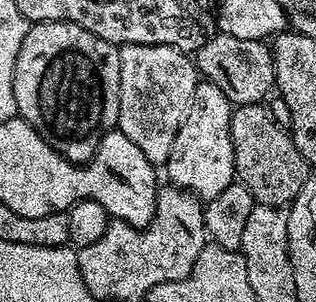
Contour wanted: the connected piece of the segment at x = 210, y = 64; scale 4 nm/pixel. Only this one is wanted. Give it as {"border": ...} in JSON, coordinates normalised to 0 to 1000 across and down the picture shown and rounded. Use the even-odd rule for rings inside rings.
{"border":[[[687,103],[614,175],[614,195],[623,242],[655,275],[690,285],[690,298],[703,298],[741,351],[820,344],[848,301],[864,301],[873,272],[867,192],[858,156],[839,136],[741,126],[741,113]]]}

